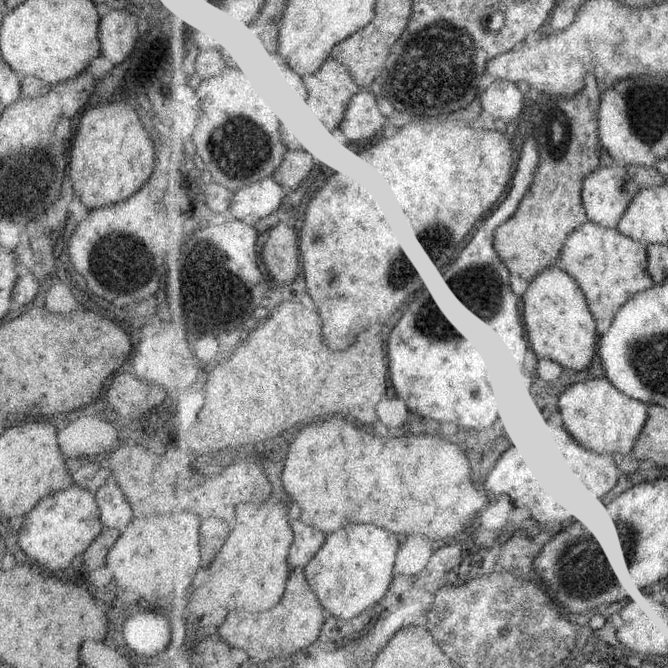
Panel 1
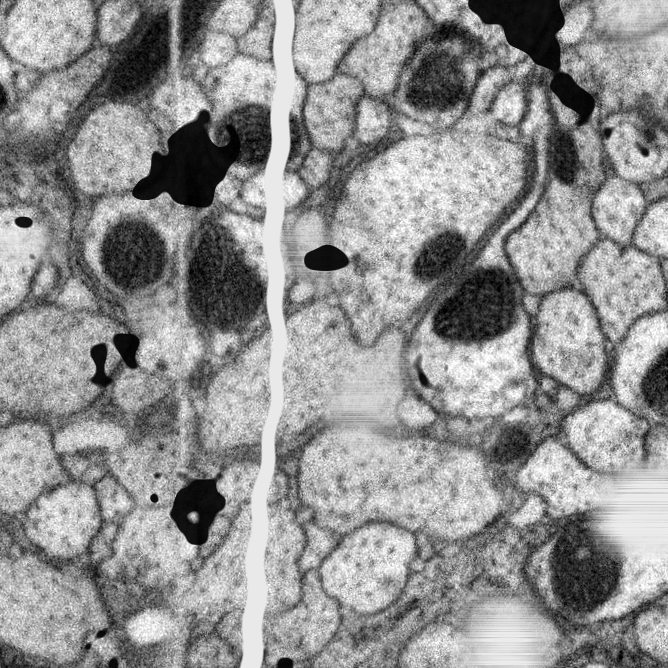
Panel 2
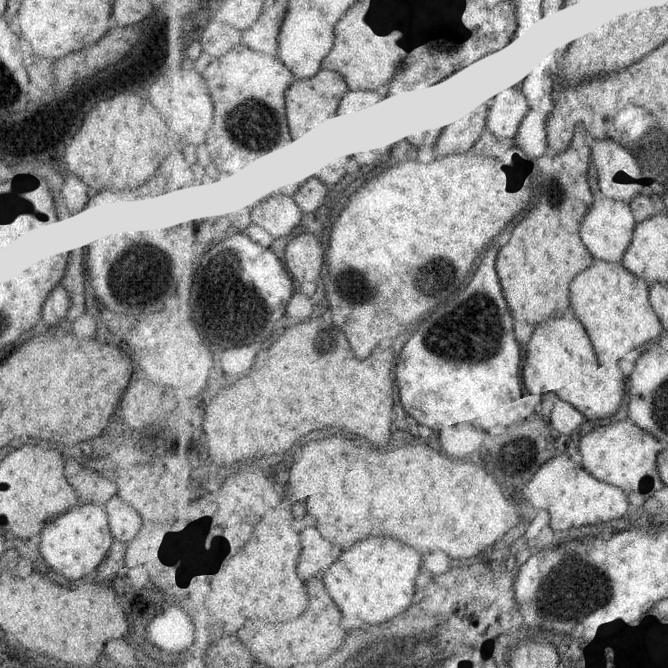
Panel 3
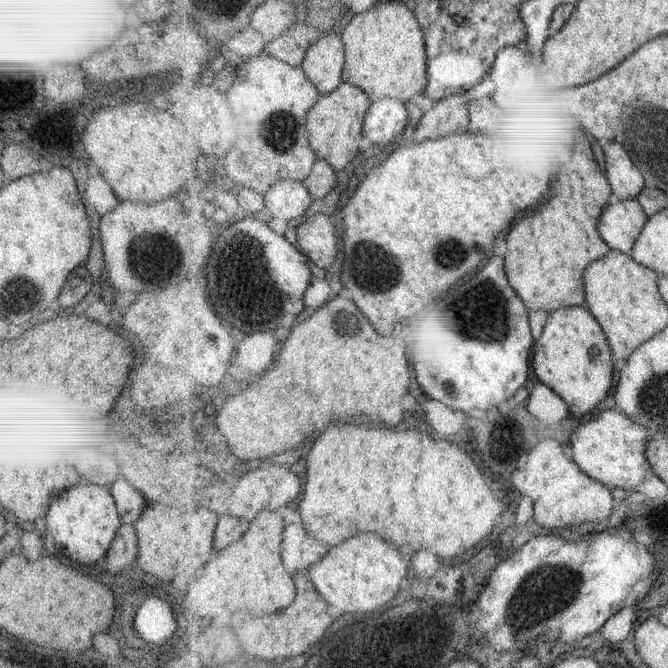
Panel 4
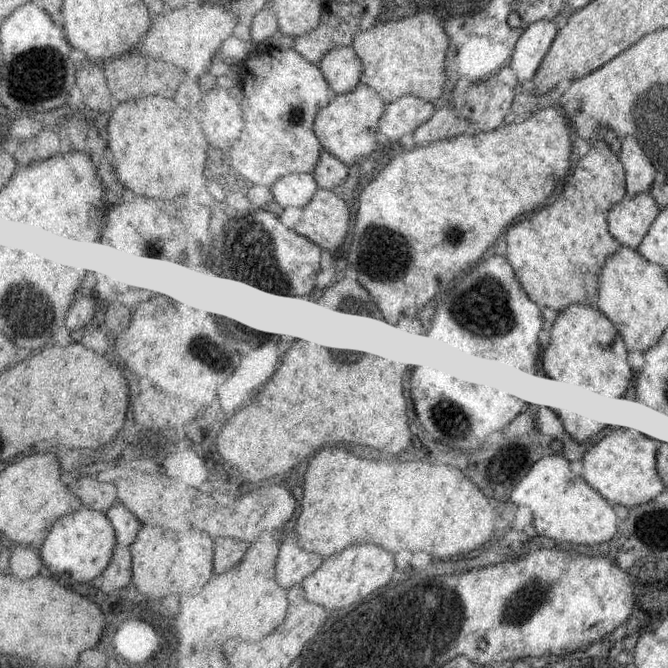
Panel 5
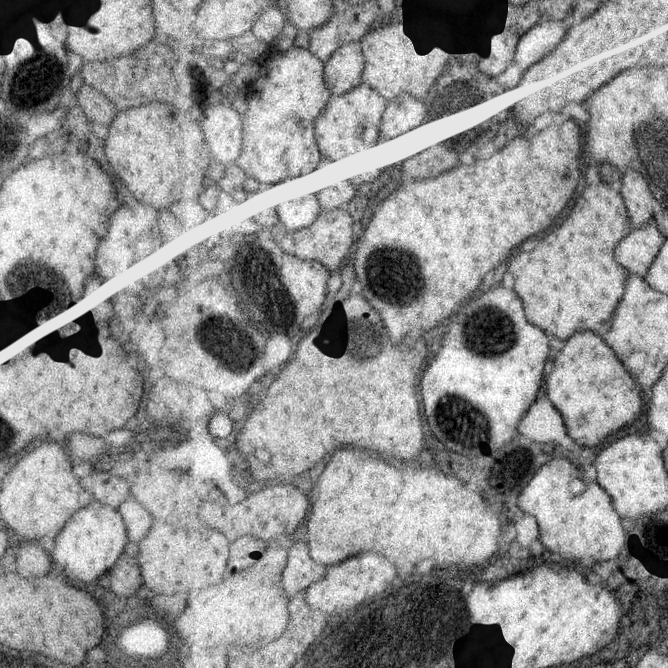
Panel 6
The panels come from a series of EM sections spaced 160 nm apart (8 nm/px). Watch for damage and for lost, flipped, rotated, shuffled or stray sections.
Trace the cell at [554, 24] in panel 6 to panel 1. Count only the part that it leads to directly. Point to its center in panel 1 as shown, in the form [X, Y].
[503, 99]

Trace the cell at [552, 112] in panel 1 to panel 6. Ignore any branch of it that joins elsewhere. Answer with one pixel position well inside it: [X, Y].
[572, 284]

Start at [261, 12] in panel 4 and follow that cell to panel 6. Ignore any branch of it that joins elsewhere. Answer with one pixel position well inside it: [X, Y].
[309, 8]

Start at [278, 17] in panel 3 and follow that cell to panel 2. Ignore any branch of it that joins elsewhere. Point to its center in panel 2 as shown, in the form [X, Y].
[258, 41]

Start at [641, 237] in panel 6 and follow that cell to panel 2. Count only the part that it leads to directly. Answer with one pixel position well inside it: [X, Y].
[618, 208]

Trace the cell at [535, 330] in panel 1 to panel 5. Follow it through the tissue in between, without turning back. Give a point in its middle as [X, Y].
[586, 354]

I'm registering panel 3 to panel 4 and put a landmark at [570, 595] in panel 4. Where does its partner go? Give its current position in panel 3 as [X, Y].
[583, 603]

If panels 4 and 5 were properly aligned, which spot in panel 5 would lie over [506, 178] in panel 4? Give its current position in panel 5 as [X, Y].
[513, 163]

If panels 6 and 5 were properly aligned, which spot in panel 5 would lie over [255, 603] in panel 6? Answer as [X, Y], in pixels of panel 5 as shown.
[247, 603]

